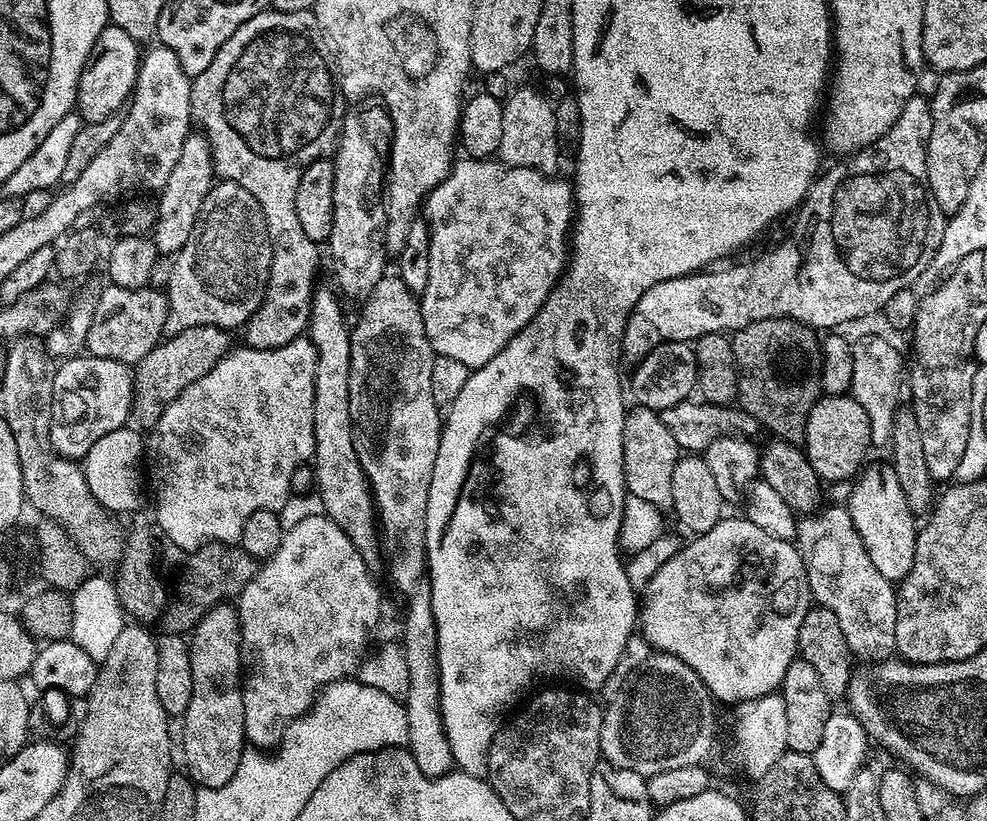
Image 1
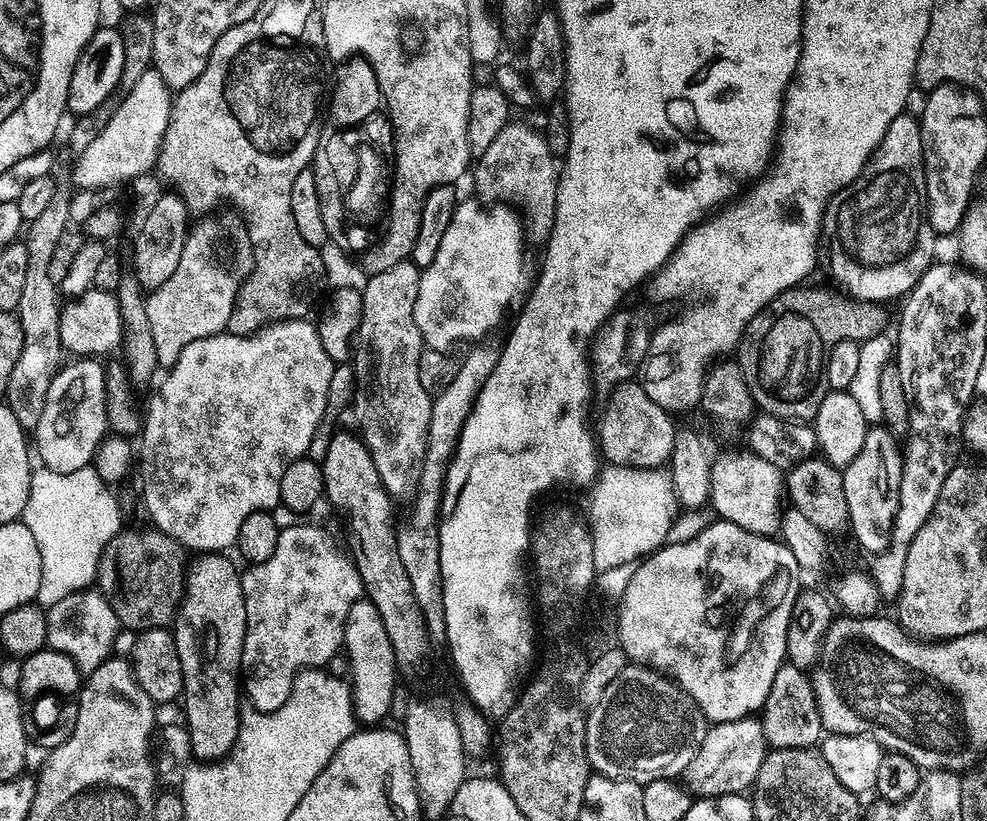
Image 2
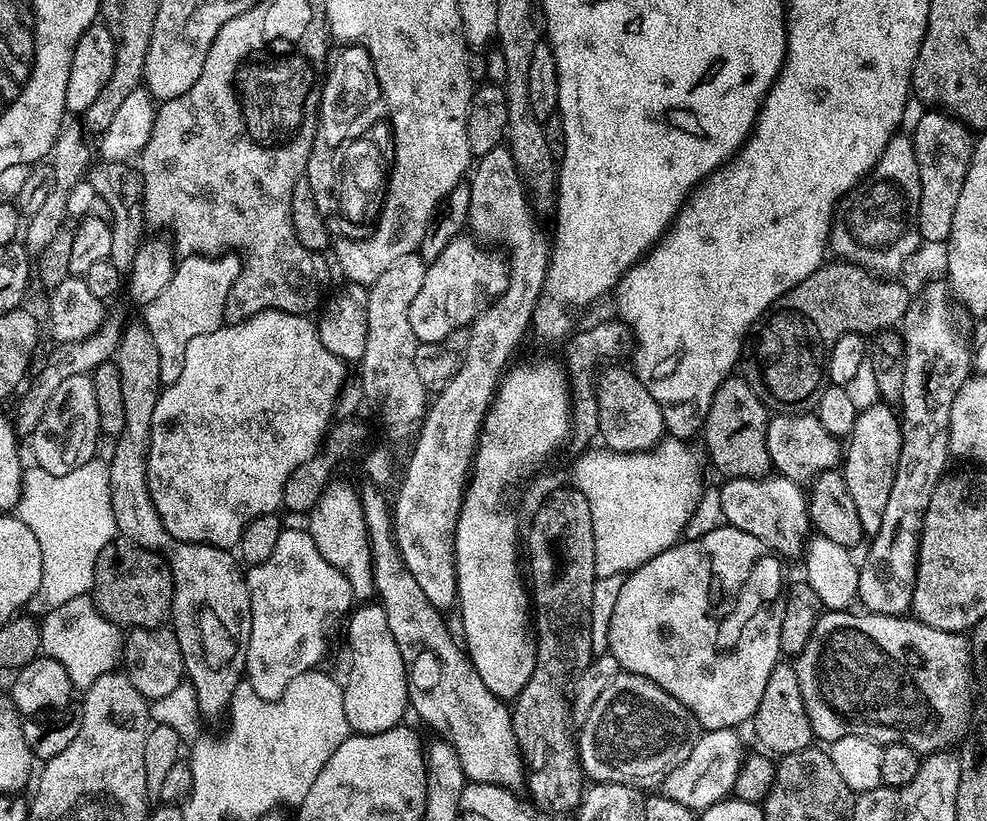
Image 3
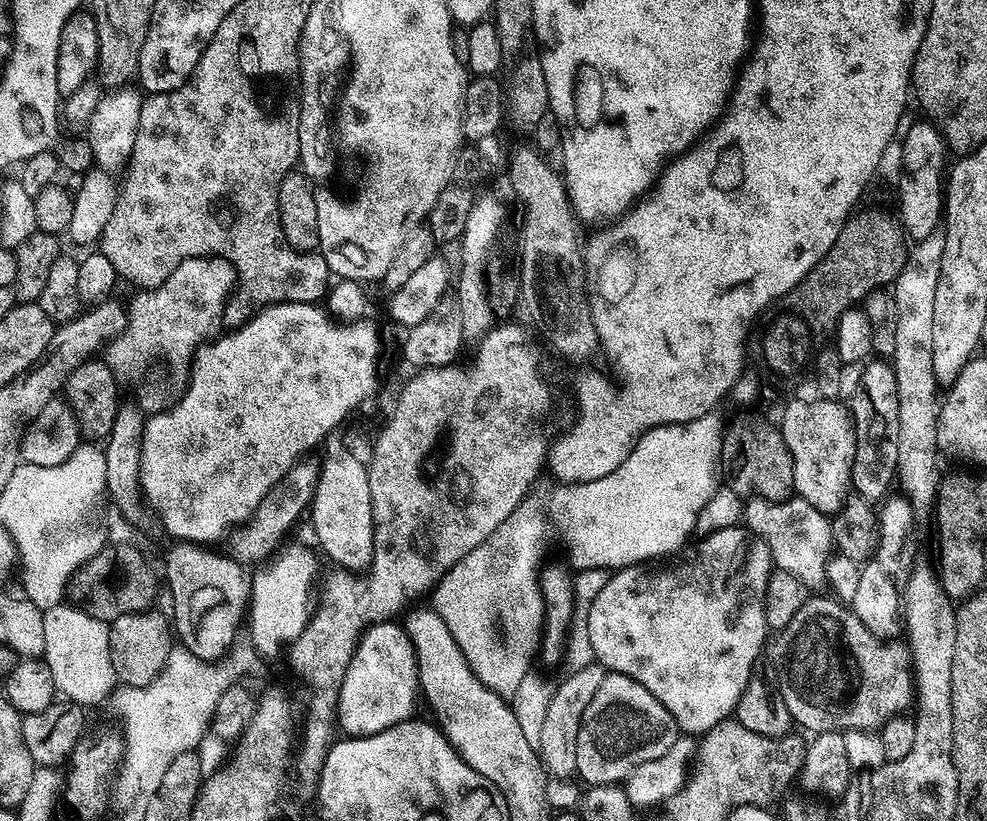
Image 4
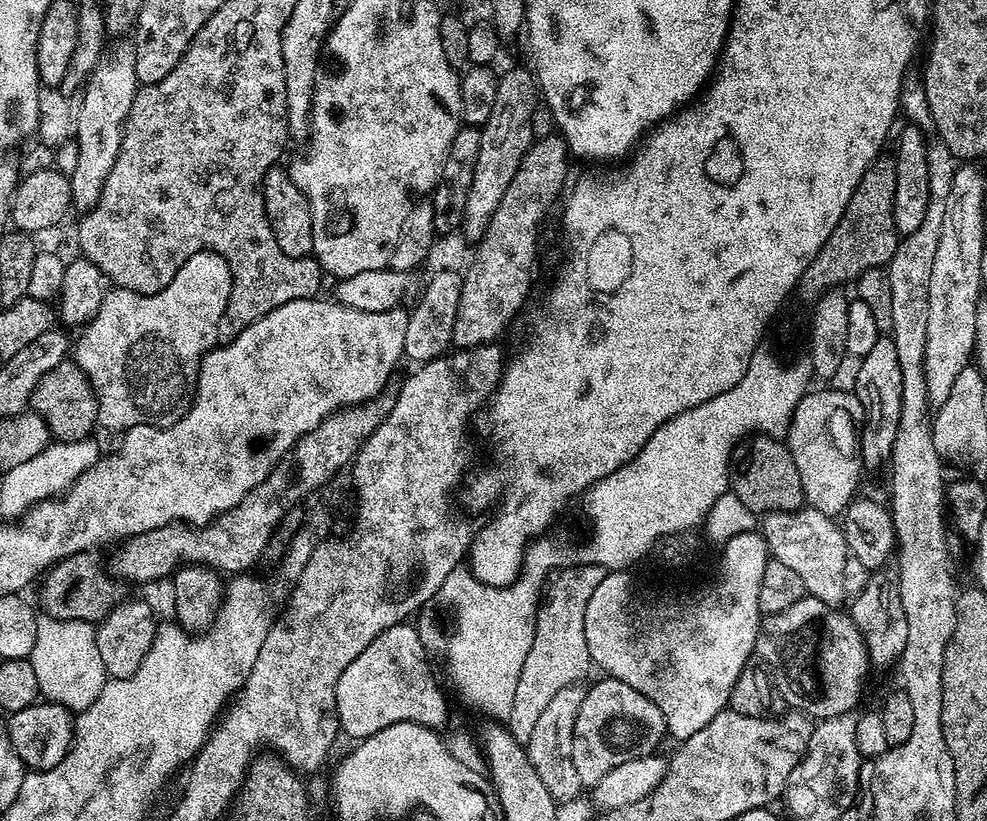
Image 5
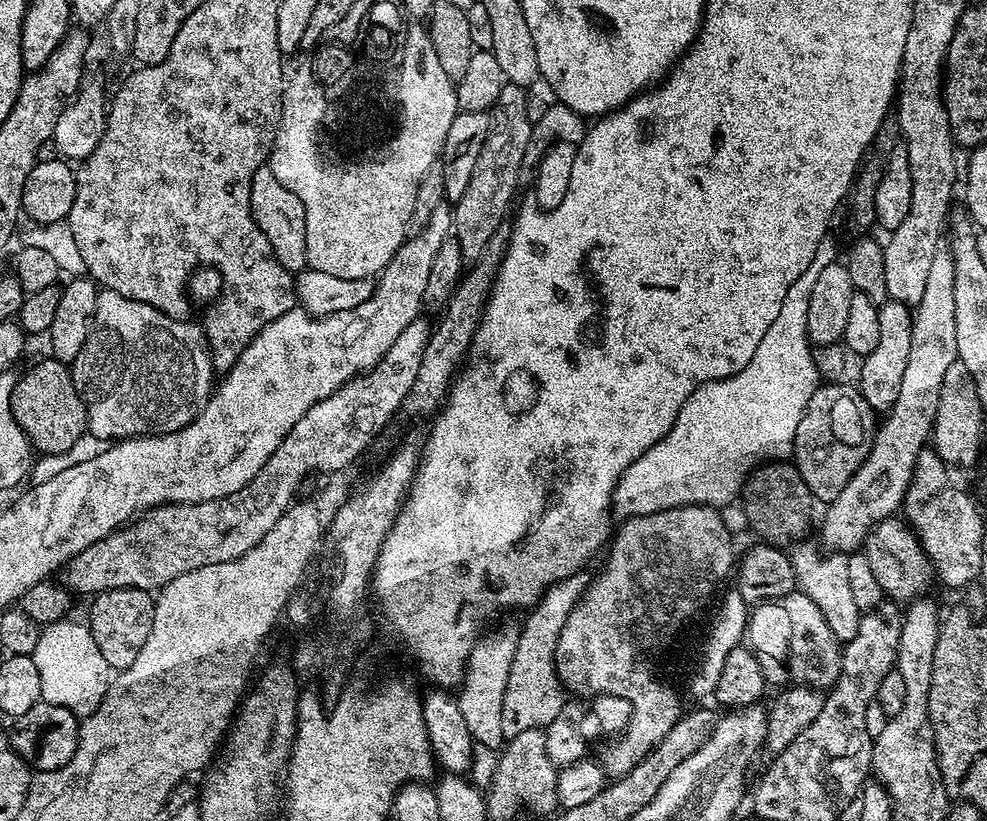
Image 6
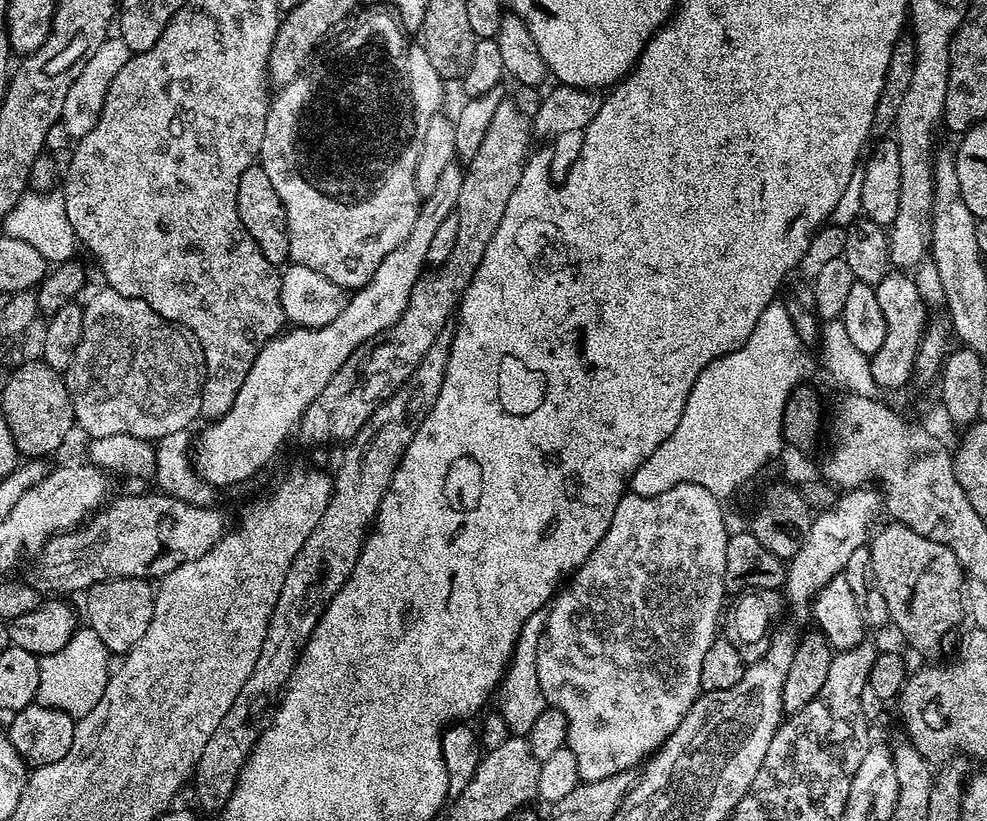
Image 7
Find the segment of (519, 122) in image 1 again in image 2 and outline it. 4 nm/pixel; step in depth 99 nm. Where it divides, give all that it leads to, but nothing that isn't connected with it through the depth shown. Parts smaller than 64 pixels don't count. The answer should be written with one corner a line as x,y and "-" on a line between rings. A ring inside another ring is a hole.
509,122
506,126
502,126
502,131
494,137
494,142
486,149
486,154
482,154
475,161
474,172
475,168
476,190
478,192
476,194
479,197
502,202
521,200
524,203
522,212
526,217
526,224
530,229
531,235
533,232
534,235
540,236
540,238
547,237
548,233
552,230
554,214
556,213
556,195
558,194
558,186
560,185
561,169
558,167
557,157
552,155
550,146
546,146
543,131
536,129
535,132
528,124

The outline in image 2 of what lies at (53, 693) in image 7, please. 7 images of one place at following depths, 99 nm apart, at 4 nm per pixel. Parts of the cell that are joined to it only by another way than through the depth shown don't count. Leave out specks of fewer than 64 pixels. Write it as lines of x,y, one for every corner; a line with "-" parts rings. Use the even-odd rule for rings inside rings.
95,587
84,588
67,594
56,605
47,609
47,647
66,654
80,667
81,673
92,672
102,662
113,655
116,635
122,632
120,620
114,614
110,602

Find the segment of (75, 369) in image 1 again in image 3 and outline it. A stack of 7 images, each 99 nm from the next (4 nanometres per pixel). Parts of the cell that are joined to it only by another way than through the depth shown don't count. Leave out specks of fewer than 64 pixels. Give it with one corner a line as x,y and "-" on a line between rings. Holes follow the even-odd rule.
74,374
74,378
66,378
66,382
54,390
54,398
50,398
42,422
32,432
30,443
35,467
56,476
70,474
78,466
93,460
97,455
96,439
101,436
98,398
94,398
91,375

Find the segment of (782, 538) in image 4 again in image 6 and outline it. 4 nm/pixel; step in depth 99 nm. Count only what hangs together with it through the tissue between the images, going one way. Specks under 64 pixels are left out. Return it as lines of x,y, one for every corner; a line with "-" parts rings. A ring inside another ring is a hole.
800,542
791,549
792,565
796,571
796,582
799,591
809,596
822,612
822,618
826,618
826,626
834,632
834,638
841,642
847,642
858,634
858,622
861,618
861,610
854,603
854,593
850,591
850,577
846,570
848,556
844,554
824,554
820,556
821,549
809,542

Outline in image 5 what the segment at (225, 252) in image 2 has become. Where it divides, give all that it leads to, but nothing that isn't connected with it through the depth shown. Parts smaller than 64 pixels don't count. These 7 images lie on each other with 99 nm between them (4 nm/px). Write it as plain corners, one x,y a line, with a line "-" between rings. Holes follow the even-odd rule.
199,252
197,256
191,256
180,267
178,274
174,274
170,286
166,286
154,294
138,294
134,290
118,287
113,287
108,291
106,298
102,298
102,306
98,310
98,314
81,331
84,333
81,334
80,341
77,344
75,341
74,344
74,362
84,371
88,380
92,383
92,389
96,394
96,401
99,404
99,423
101,425
105,424
108,428
120,428
119,430
127,430
134,426
142,426
143,424
171,426
175,420
180,420
186,415
192,406
192,397
196,395
196,379
200,373
200,363
204,360
204,353
211,352
213,348
217,347
218,341
221,339
220,323
228,305
231,289
232,271
226,262
226,258
222,258
216,252

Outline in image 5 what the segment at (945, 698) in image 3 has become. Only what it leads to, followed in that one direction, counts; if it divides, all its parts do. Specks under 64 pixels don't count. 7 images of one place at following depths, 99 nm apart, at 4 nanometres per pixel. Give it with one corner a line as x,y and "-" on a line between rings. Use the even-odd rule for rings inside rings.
805,594
794,606
765,615
760,625
758,648
761,653
764,651
763,663
775,677
774,688
779,699
781,696
788,703
789,709
803,712
816,722
849,715
853,711
852,707
860,700
860,691
864,688
864,679
870,669
868,647
864,645
858,626
847,611
840,611
844,610

